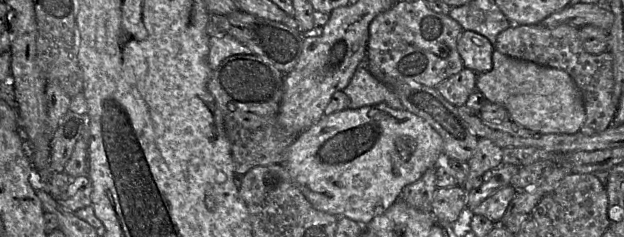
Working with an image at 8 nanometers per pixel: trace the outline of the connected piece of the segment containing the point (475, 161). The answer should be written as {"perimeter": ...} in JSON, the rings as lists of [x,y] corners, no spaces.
{"perimeter":[[[478,138],[473,156],[468,160],[469,174],[463,189],[479,188],[486,172],[502,165],[502,148],[486,138]]]}

